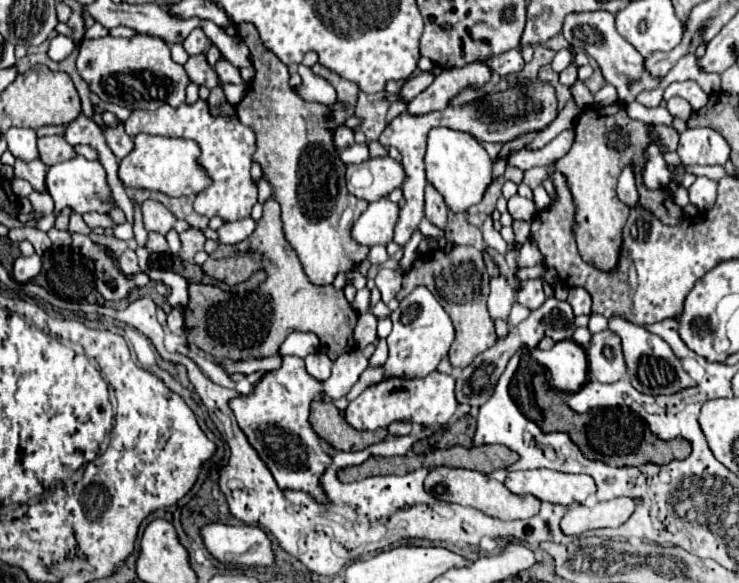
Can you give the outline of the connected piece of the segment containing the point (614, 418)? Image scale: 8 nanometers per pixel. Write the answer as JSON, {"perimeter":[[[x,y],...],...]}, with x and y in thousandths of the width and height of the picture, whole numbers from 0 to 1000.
{"perimeter":[[[725,643],[720,650],[723,657],[723,681],[728,698],[736,705],[736,726],[733,739],[760,739],[769,743],[771,753],[779,760],[779,767],[796,784],[796,787],[809,787],[831,801],[866,801],[871,794],[888,794],[888,798],[901,798],[912,787],[928,787],[934,780],[934,760],[928,753],[907,753],[896,756],[890,753],[874,722],[855,708],[853,702],[844,698],[831,698],[831,702],[806,702],[798,708],[779,708],[774,705],[758,681],[755,674],[733,657],[739,654],[736,643]]]}

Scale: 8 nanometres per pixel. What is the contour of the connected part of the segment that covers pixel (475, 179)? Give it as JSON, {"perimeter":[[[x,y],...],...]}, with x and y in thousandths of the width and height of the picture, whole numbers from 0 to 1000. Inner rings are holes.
{"perimeter":[[[604,218],[585,221],[579,228],[579,259],[576,259],[576,304],[601,338],[606,358],[614,365],[631,365],[639,352],[650,348],[658,324],[666,314],[666,273],[658,256],[639,238],[639,232],[625,225],[612,225]]]}

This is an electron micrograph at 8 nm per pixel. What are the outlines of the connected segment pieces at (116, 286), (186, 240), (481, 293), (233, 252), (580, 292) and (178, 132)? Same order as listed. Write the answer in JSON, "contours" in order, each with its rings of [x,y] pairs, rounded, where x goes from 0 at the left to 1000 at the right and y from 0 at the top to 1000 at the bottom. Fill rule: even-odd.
{"contours":[[[[97,403],[97,424],[119,434],[119,441],[127,451],[127,475],[130,475],[130,496],[141,513],[168,513],[176,506],[179,496],[184,492],[195,492],[200,489],[200,475],[198,472],[184,472],[179,479],[173,479],[171,472],[162,468],[160,461],[160,448],[154,441],[149,441],[146,424],[135,420],[130,413],[124,413],[119,403]]],[[[254,393],[241,403],[244,407],[244,434],[241,441],[249,448],[260,448],[260,441],[276,427],[279,407],[273,403],[271,393]]],[[[614,424],[612,431],[587,431],[582,437],[566,441],[558,455],[555,465],[547,468],[544,496],[536,506],[536,513],[547,513],[552,503],[558,503],[566,489],[579,492],[590,513],[598,520],[604,537],[609,540],[614,561],[617,561],[617,581],[606,602],[606,616],[612,630],[631,630],[639,623],[644,609],[658,602],[671,588],[671,571],[668,571],[668,554],[660,540],[658,530],[658,513],[660,513],[660,485],[663,475],[658,468],[658,455],[652,444],[652,431],[641,424]]],[[[371,341],[360,345],[357,369],[349,379],[346,396],[330,413],[330,431],[346,431],[349,437],[327,434],[322,424],[325,420],[298,420],[273,455],[276,468],[311,492],[333,482],[338,468],[349,461],[357,461],[363,479],[346,499],[330,506],[314,506],[290,489],[257,485],[257,516],[249,527],[249,575],[257,592],[284,605],[290,616],[314,619],[357,616],[373,609],[392,568],[428,571],[433,581],[433,602],[449,619],[482,595],[476,568],[482,561],[484,537],[468,516],[465,503],[457,503],[449,489],[430,492],[417,482],[409,451],[384,407],[379,352]]],[[[774,492],[771,503],[769,503],[769,520],[771,520],[775,537],[779,540],[798,540],[801,537],[801,513],[796,506],[796,499],[790,499],[788,492]]],[[[265,173],[263,180],[246,177],[244,184],[214,184],[211,190],[179,190],[176,204],[168,208],[176,235],[187,228],[222,232],[222,235],[257,235],[271,245],[271,280],[287,304],[287,317],[271,328],[263,341],[263,362],[279,372],[298,372],[303,379],[322,379],[338,372],[341,355],[349,345],[349,321],[338,304],[338,280],[346,259],[346,228],[341,218],[325,211],[317,197],[287,201],[281,194],[279,173]]]]}

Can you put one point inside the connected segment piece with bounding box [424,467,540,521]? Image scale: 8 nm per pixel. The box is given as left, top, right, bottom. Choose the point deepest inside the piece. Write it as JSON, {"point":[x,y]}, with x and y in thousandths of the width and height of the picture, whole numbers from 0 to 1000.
{"point":[627,834]}

